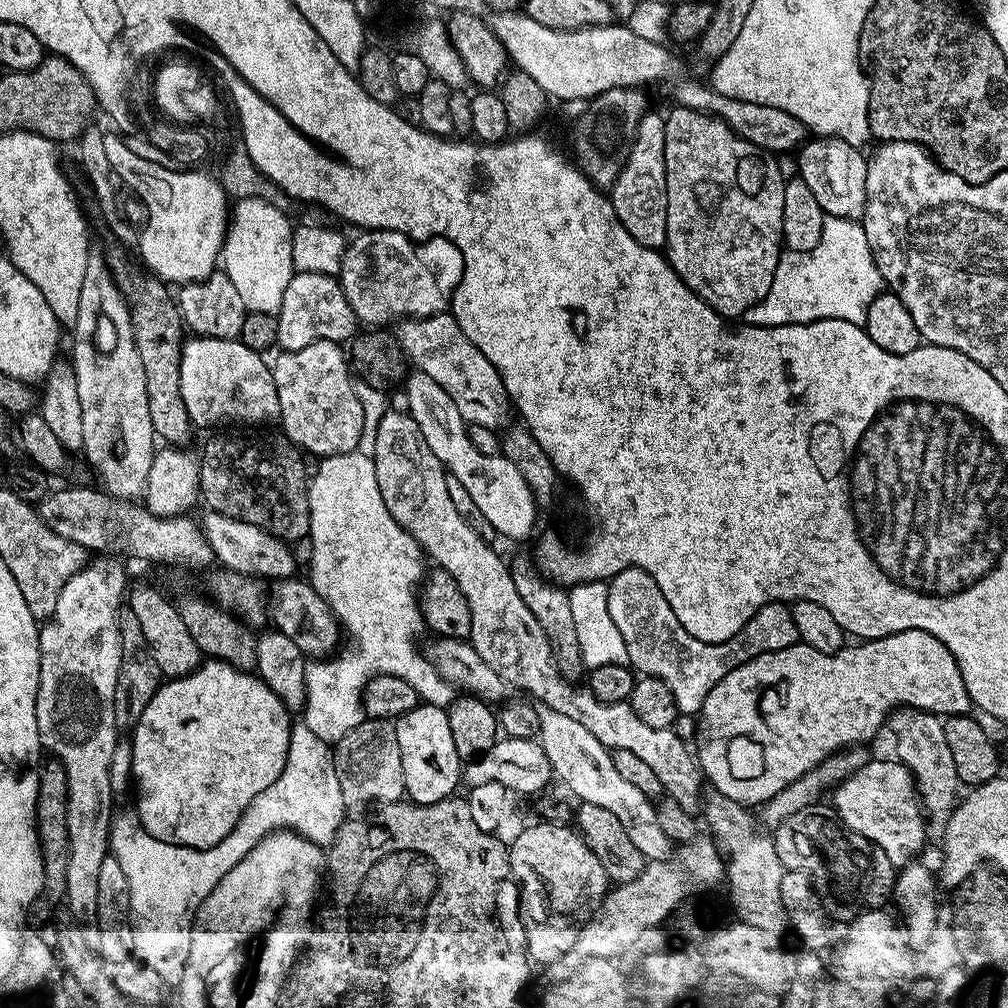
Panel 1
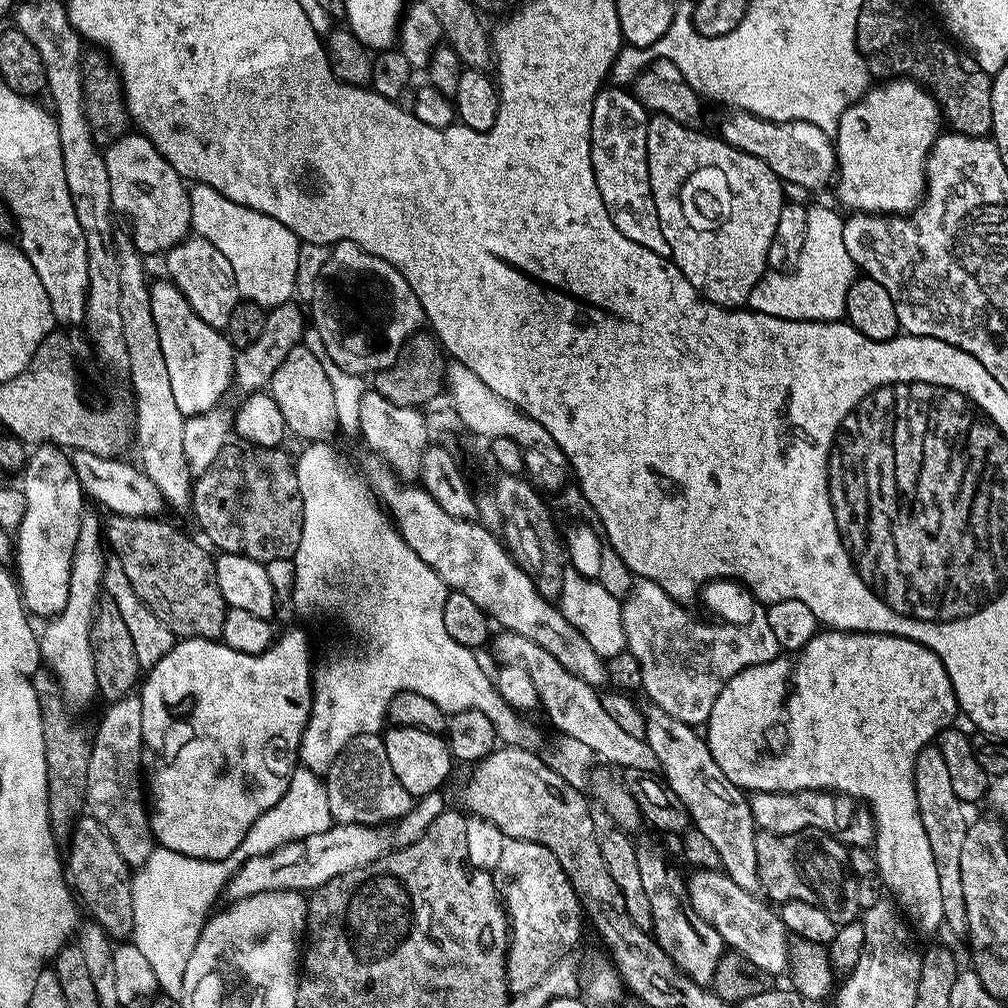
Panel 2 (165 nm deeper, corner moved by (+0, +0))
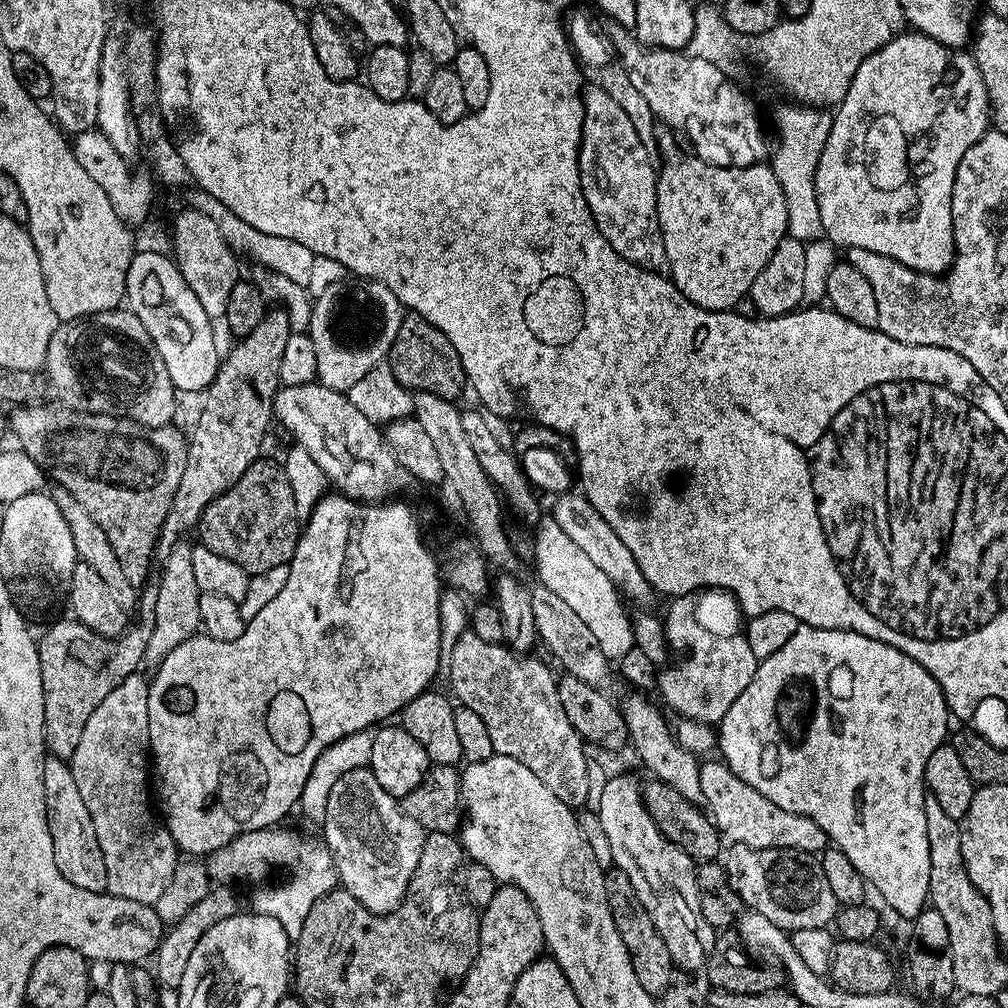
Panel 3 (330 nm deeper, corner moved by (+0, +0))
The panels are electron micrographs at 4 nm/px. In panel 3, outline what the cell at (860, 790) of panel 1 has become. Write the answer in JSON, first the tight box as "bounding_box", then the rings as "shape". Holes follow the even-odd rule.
{"bounding_box":[700,759,829,854],"shape":[[[719,759],[711,760],[701,763],[700,785],[703,801],[708,802],[707,811],[719,828],[721,837],[727,838],[733,844],[745,843],[760,848],[800,848],[803,852],[813,854],[823,853],[829,847],[828,835],[822,830],[822,826],[818,826],[818,822],[790,810],[782,810],[782,806],[774,806],[774,802],[758,794],[754,786],[746,786],[746,782],[733,774],[727,764]]]}

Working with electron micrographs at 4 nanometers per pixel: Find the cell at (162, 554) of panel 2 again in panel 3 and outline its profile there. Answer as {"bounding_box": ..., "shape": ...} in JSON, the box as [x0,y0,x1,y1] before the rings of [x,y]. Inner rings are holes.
{"bounding_box":[10,406,188,586],"shape":[[[20,406],[13,411],[16,413],[11,413],[10,432],[12,436],[16,435],[20,443],[17,445],[27,456],[50,470],[59,487],[78,498],[78,502],[86,506],[90,518],[106,530],[106,538],[110,538],[110,546],[114,546],[114,554],[118,554],[118,562],[122,562],[128,581],[133,586],[147,585],[148,563],[154,560],[156,539],[160,537],[162,522],[166,522],[170,502],[174,502],[178,482],[182,482],[182,470],[186,470],[188,442],[185,433],[180,433],[176,426],[146,428],[110,412],[76,412],[63,406],[40,407]]]}

